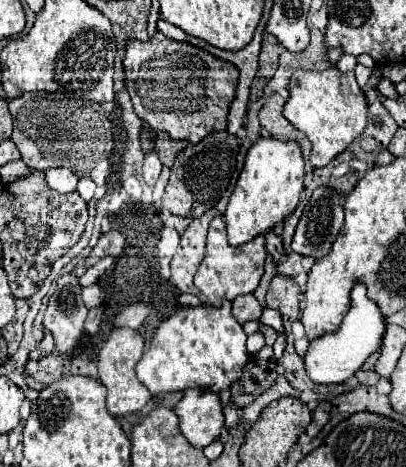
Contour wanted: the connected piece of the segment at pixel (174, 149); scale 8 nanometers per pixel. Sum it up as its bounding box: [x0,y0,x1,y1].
[154,132,188,168]

